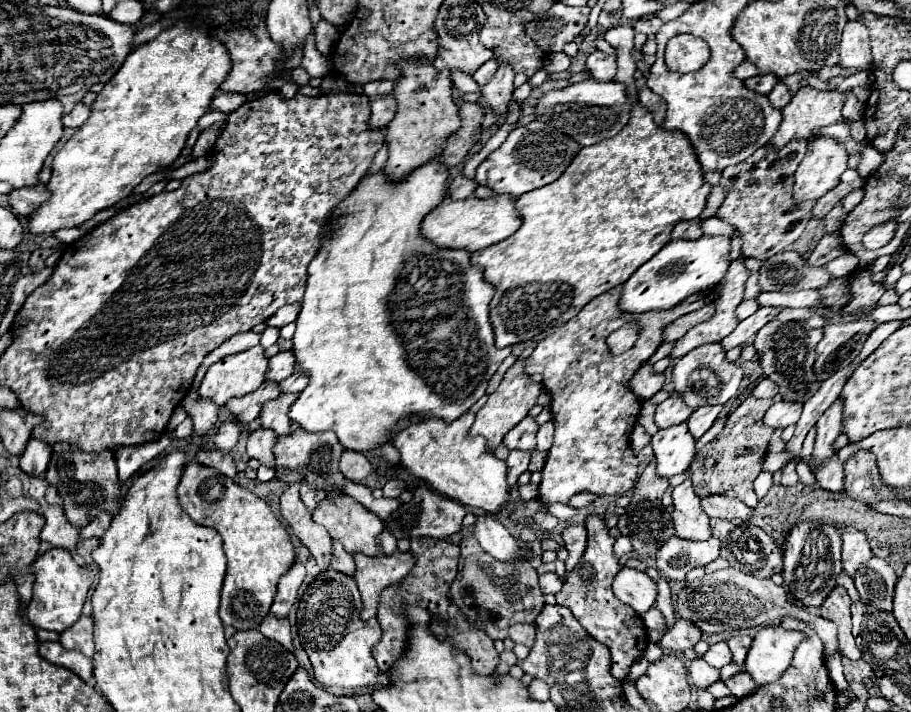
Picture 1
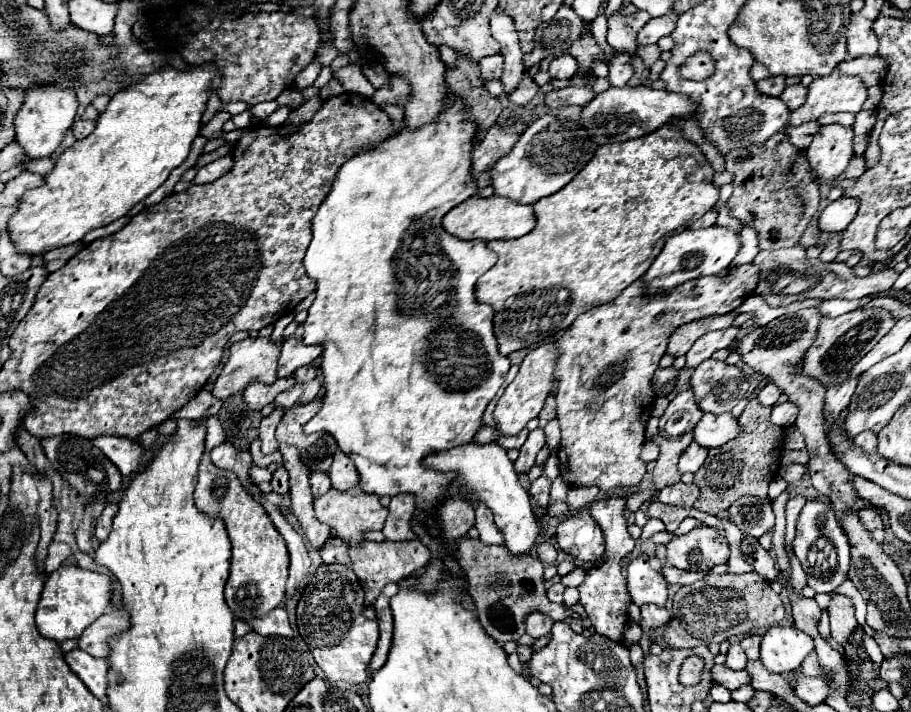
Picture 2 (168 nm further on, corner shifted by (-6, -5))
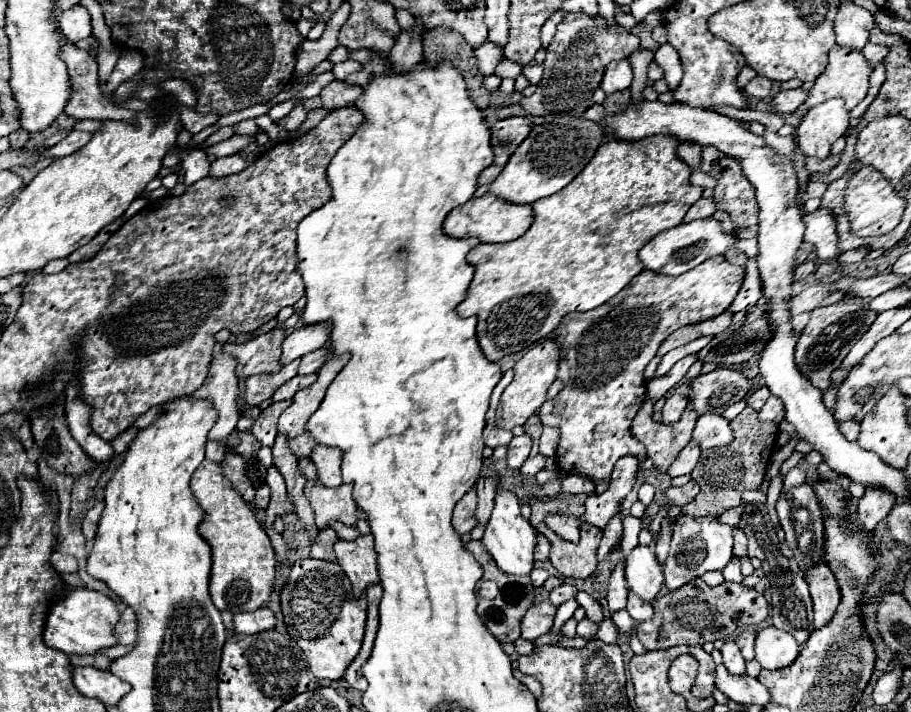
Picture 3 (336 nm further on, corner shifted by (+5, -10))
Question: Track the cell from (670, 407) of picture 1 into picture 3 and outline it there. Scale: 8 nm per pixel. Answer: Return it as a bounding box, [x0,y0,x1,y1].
[661,395,687,425]

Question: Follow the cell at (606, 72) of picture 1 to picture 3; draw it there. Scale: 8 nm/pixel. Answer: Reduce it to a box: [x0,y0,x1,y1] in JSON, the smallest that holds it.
[601,59,633,95]

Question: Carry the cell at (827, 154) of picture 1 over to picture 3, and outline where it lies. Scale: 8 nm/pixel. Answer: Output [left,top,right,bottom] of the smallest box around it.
[797,99,849,159]

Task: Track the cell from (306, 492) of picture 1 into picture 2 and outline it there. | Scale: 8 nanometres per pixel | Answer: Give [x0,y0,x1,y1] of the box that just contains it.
[310,472,330,496]

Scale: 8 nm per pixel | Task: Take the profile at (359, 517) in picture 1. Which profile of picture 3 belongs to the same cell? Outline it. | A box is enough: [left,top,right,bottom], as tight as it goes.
[305,481,357,529]

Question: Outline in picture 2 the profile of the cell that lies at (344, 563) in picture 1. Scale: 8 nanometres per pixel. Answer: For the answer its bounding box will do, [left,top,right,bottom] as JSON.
[320,536,350,564]

